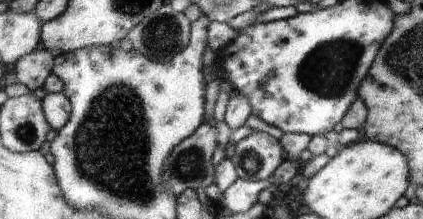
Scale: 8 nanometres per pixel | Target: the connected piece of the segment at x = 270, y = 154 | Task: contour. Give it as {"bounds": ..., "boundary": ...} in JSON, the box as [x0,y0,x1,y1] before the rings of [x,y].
{"bounds":[231,131,286,181],"boundary":[[[252,131],[235,145],[235,153],[231,157],[238,179],[247,181],[266,181],[273,172],[286,160],[281,142],[263,131]]]}

